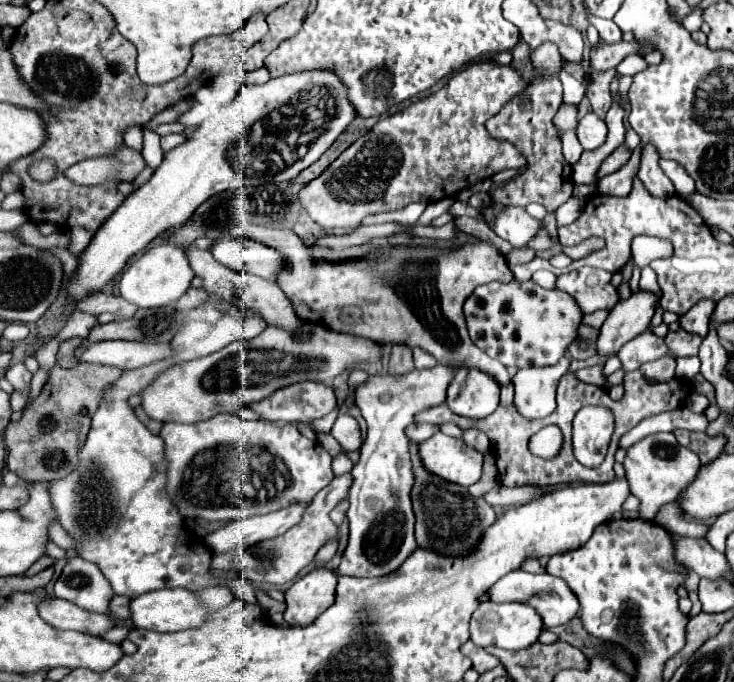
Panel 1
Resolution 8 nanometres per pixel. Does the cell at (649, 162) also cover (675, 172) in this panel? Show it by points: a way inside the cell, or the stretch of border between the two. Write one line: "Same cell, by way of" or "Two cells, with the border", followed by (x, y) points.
Two cells, with the border (661, 158), (659, 160), (660, 169), (662, 169), (662, 171), (672, 180), (672, 183), (675, 187), (675, 194)

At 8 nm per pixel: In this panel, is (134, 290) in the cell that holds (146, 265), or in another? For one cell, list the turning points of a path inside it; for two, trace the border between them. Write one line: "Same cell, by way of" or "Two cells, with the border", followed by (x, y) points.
Same cell, by way of (139, 279)

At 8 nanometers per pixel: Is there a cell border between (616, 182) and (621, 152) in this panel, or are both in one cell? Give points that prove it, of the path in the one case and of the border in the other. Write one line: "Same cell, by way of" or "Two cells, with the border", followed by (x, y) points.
Two cells, with the border (599, 178), (603, 178), (606, 175), (610, 175), (614, 172), (619, 171), (630, 160), (633, 151)

